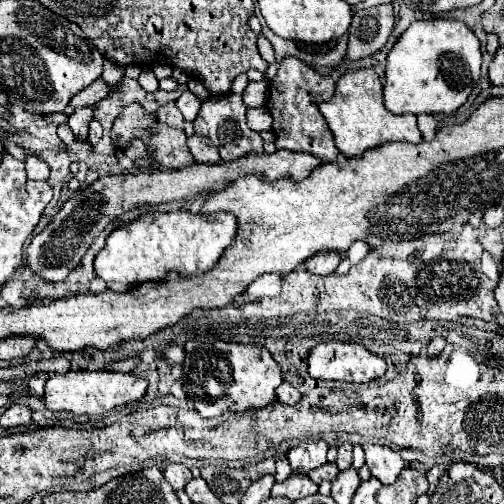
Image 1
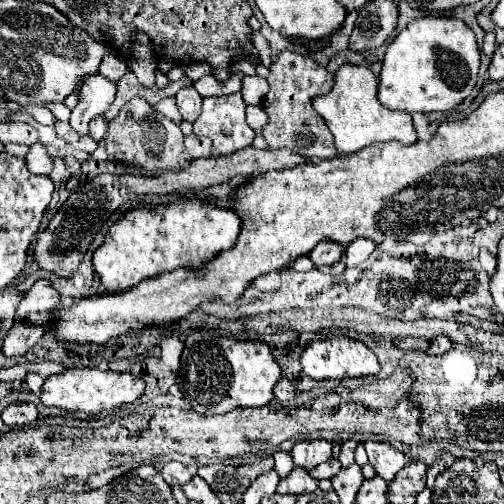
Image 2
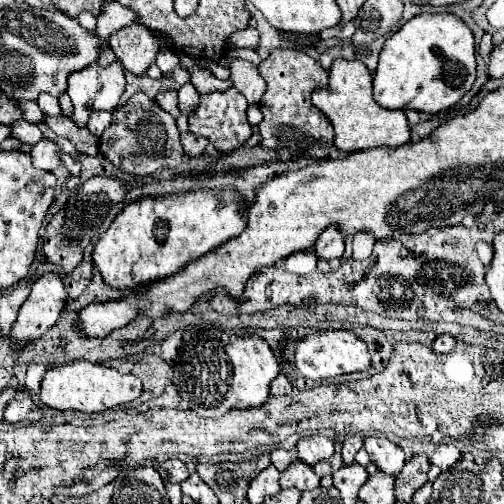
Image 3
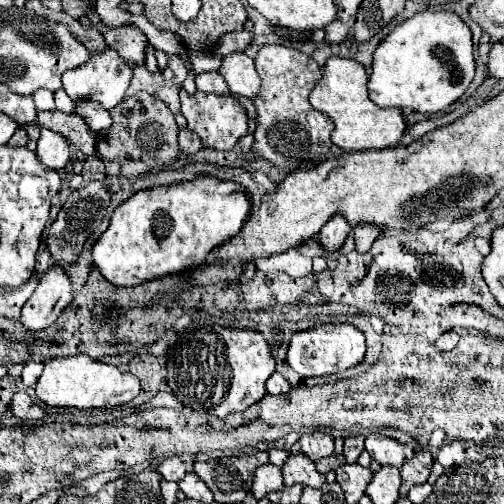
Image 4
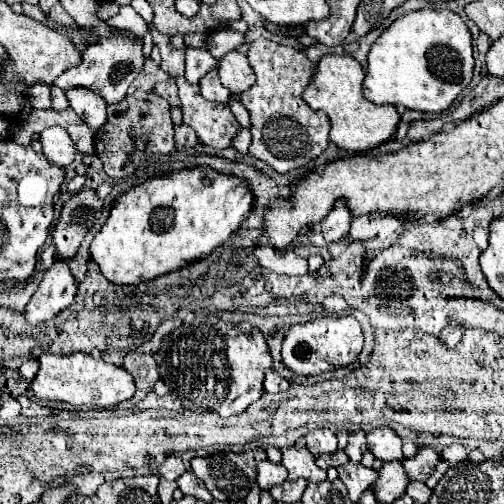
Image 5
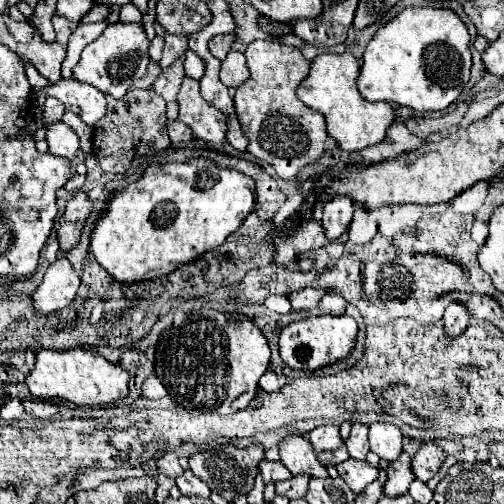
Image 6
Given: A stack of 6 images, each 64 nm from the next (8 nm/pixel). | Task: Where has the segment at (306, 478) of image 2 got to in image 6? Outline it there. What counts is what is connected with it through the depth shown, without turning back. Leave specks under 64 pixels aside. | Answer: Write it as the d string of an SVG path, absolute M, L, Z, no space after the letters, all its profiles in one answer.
M290 434L280 442L280 462L296 476L296 474L310 474L314 478L326 478L328 470L316 458L312 444L302 434Z

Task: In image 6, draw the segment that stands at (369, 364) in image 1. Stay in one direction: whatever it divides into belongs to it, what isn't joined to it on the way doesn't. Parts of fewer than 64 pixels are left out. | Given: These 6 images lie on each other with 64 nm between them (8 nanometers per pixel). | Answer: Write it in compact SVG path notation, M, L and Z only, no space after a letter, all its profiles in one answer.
M310 316L306 320L298 320L288 324L280 332L280 356L292 370L318 370L320 366L328 366L336 360L348 356L354 346L358 326L350 316Z

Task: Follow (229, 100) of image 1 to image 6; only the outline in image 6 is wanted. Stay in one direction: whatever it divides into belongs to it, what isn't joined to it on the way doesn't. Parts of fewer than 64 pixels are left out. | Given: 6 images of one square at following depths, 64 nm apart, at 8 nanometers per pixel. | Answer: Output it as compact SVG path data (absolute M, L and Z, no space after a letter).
M184 76L182 80L182 88L178 92L178 106L178 118L192 128L196 138L208 140L216 146L226 140L226 116L208 102L204 102L198 82L190 76Z

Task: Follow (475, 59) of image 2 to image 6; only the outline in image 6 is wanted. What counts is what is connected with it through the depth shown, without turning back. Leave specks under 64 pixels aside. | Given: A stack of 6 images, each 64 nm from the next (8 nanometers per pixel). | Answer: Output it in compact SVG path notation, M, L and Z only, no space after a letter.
M408 6L386 22L362 56L358 92L370 102L394 102L412 110L448 108L470 78L470 36L464 22L448 8Z

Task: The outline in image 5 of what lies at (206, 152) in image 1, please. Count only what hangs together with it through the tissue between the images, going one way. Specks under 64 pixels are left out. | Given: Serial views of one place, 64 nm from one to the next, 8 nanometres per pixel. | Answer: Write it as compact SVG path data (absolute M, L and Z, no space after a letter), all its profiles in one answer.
M178 124L174 126L174 142L178 146L196 146L198 144L198 138L196 138L196 132L192 128L188 128L186 124Z

